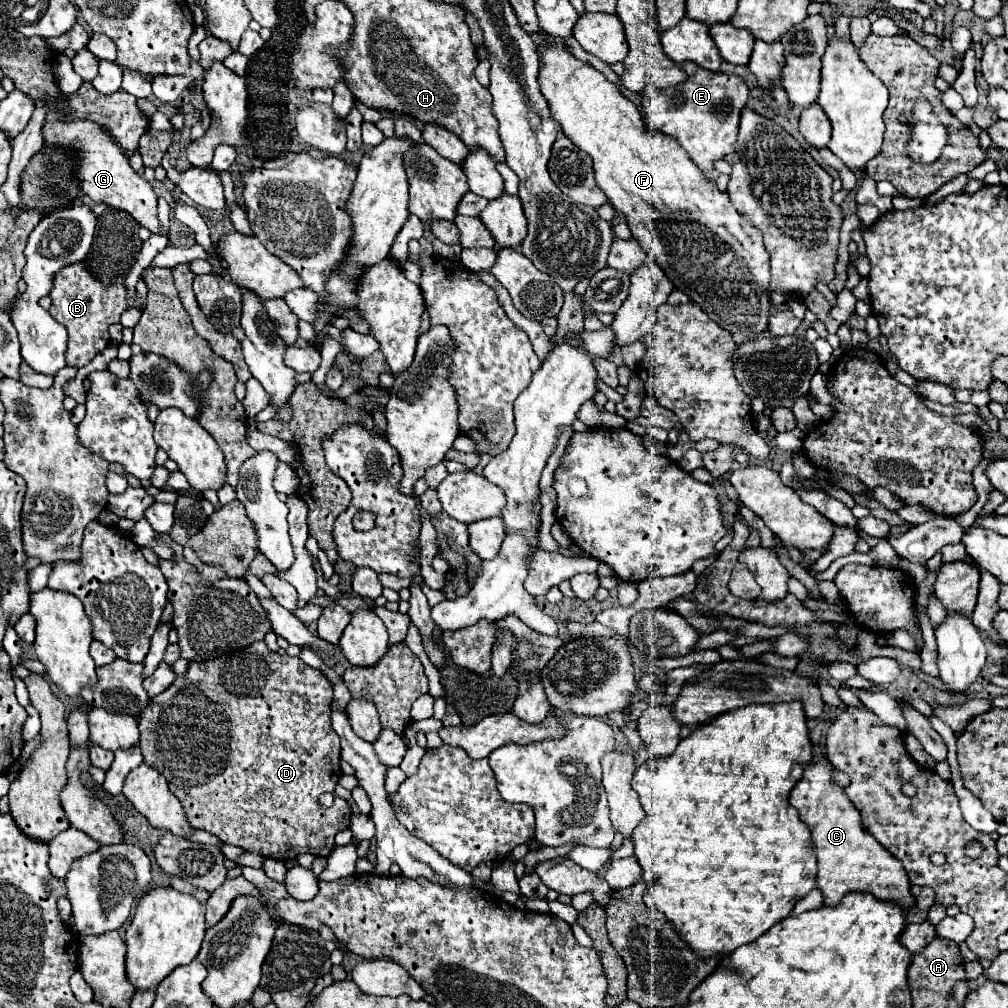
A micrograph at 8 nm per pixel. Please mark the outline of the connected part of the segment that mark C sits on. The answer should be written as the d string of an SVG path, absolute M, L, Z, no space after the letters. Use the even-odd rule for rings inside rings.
M826 757L804 765L804 775L790 791L790 805L798 809L800 821L812 831L818 855L816 887L824 893L824 903L836 905L850 891L868 891L882 901L894 901L902 909L912 907L910 881L896 857L888 853L862 825L860 811L832 777L832 765Z

